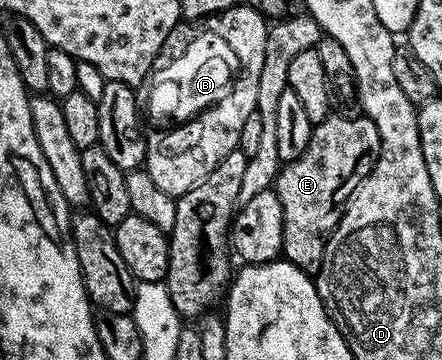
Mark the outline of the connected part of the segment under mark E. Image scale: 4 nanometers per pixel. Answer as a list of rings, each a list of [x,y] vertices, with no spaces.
[[[333,112],[314,125],[303,156],[284,163],[275,183],[279,204],[282,205],[281,254],[284,261],[295,264],[310,276],[320,272],[329,237],[333,235],[333,201],[337,198],[337,189],[347,185],[349,178],[366,178],[373,171],[380,151],[379,128],[375,128],[370,118],[348,118],[345,114]]]

